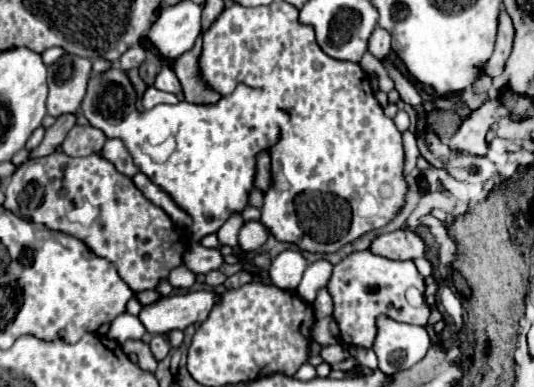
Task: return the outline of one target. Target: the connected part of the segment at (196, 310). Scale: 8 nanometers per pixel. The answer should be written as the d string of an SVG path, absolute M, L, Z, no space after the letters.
M210 291L170 295L156 301L156 305L142 307L138 319L150 335L166 335L174 329L182 331L192 323L202 323L216 301L218 295Z

